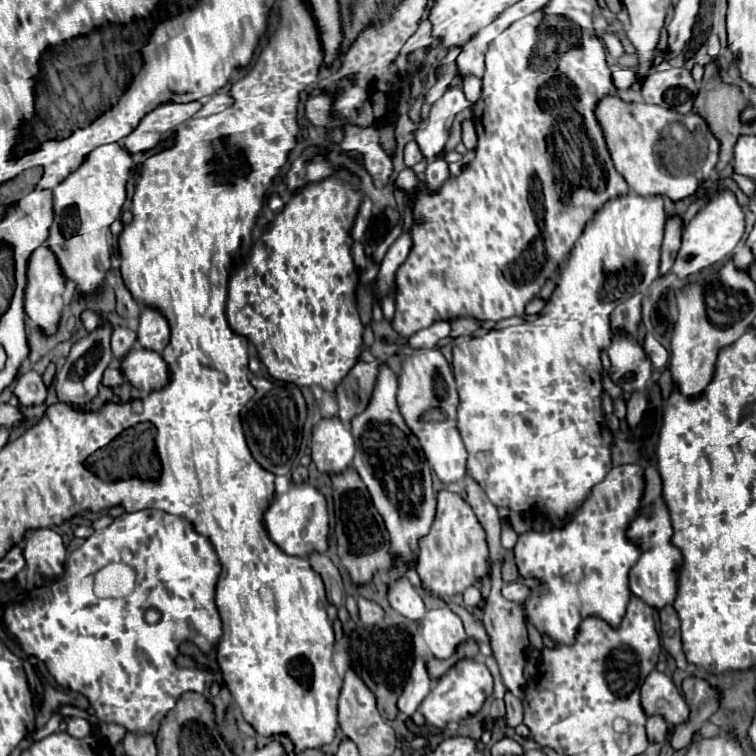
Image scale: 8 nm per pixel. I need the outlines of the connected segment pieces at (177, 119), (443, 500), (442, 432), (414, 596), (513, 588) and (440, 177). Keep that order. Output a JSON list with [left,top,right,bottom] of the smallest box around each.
[[123,102,201,154],[417,490,489,596],[397,348,467,484],[389,580,427,622],[501,582,529,604],[425,160,449,194]]

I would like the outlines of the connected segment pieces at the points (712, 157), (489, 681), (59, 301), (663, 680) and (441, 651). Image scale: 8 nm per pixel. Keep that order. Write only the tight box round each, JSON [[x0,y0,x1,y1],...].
[[595,96,719,202],[419,660,493,728],[25,246,65,336],[641,670,691,726],[421,608,469,660]]

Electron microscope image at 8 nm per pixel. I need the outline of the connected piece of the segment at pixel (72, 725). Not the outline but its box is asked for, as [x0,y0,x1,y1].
[67,718,91,738]

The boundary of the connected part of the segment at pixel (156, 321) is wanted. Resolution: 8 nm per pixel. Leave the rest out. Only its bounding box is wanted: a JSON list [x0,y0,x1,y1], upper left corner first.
[137,306,169,352]

